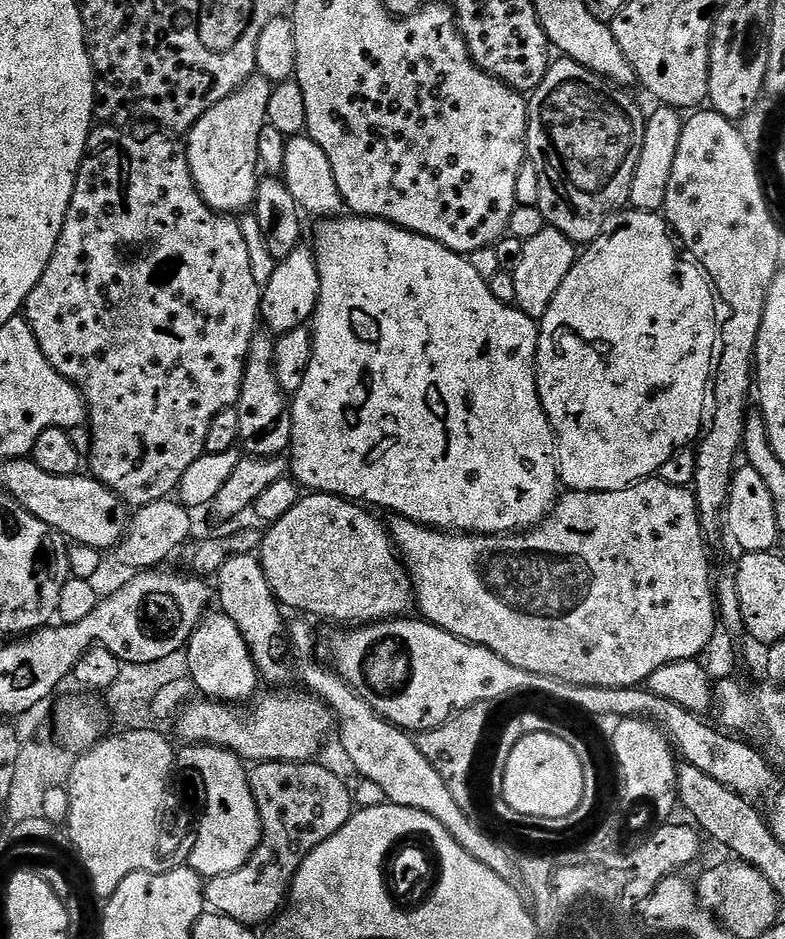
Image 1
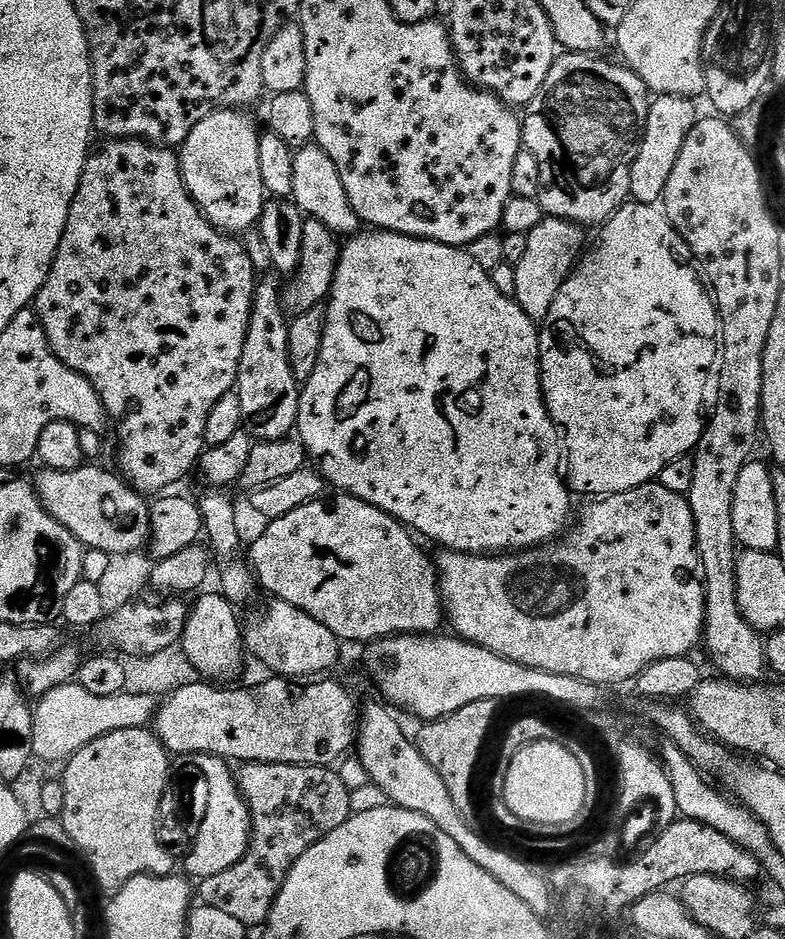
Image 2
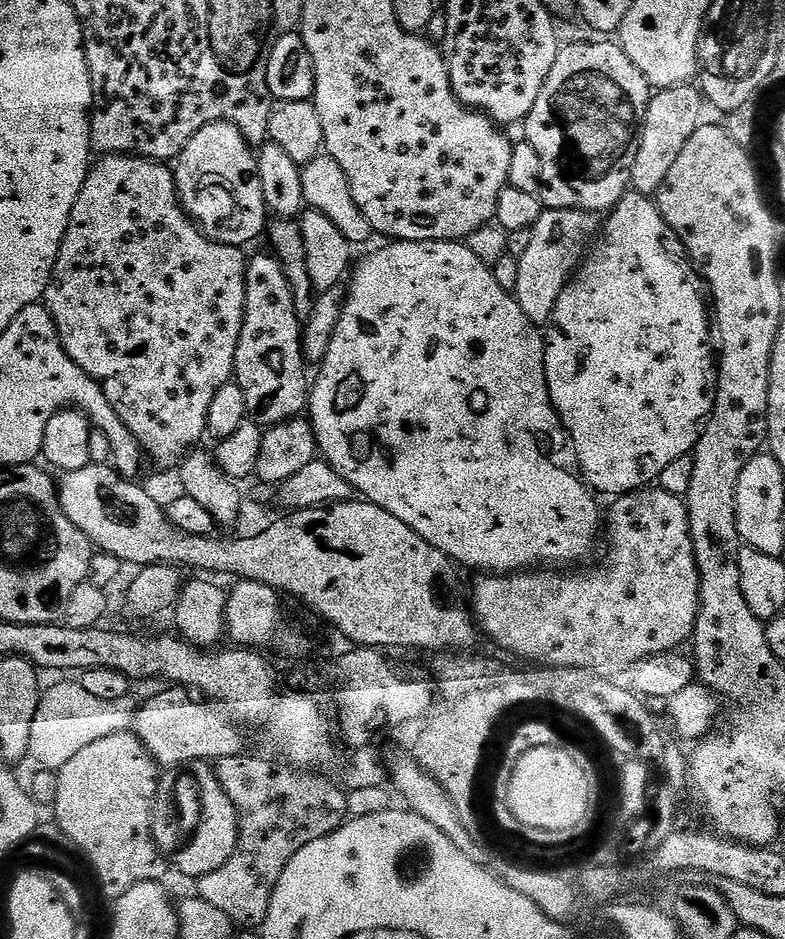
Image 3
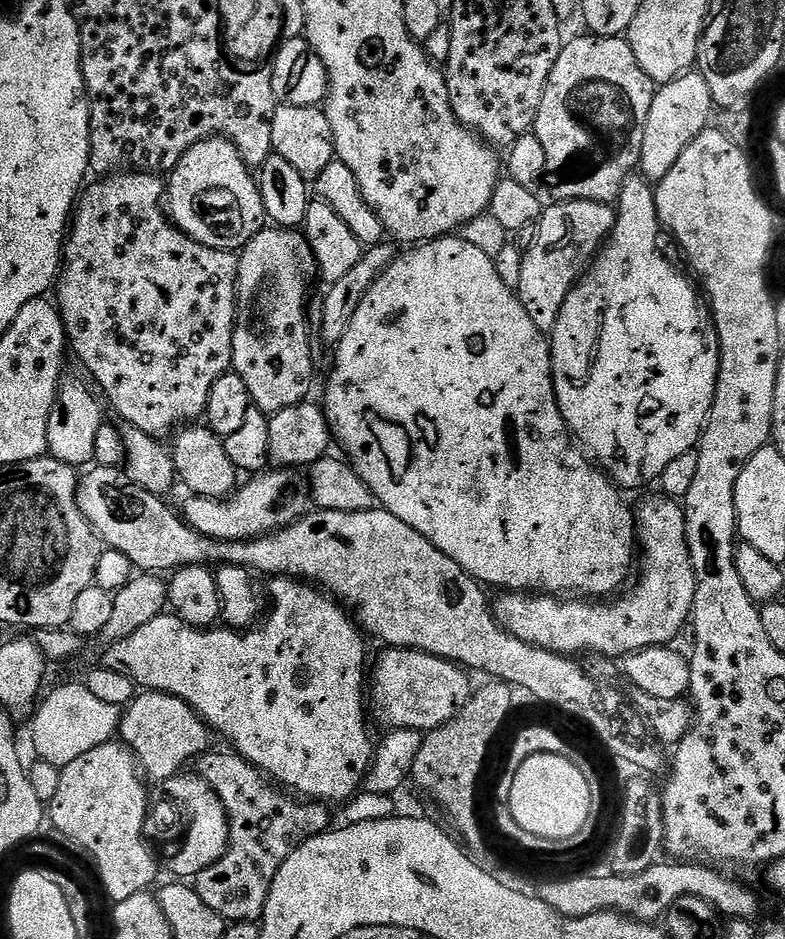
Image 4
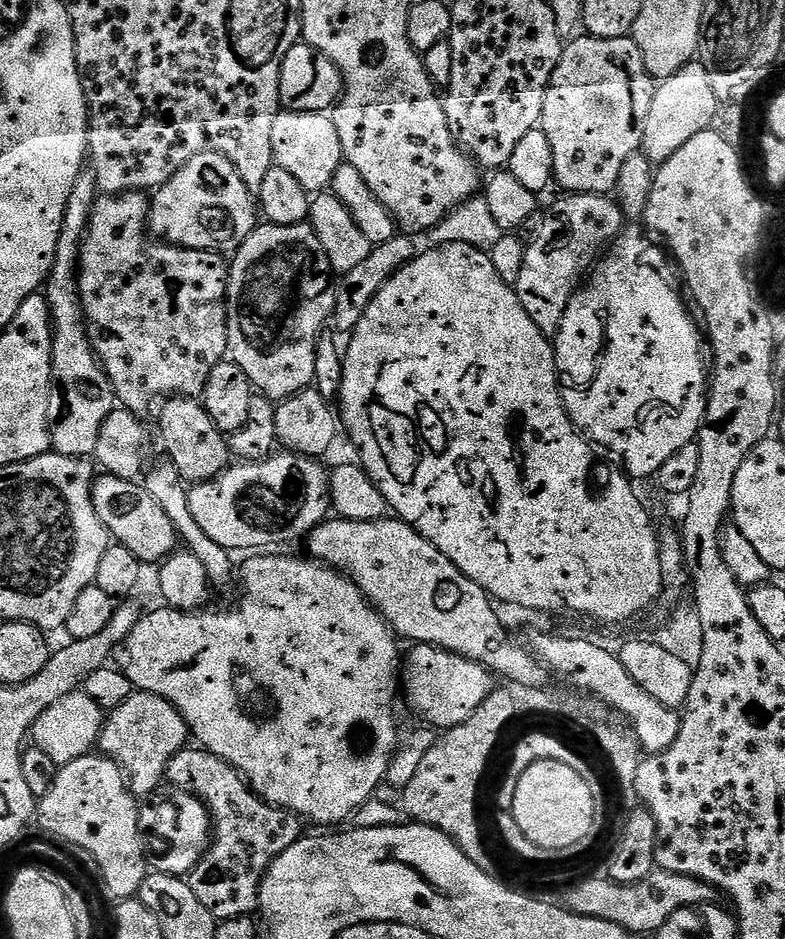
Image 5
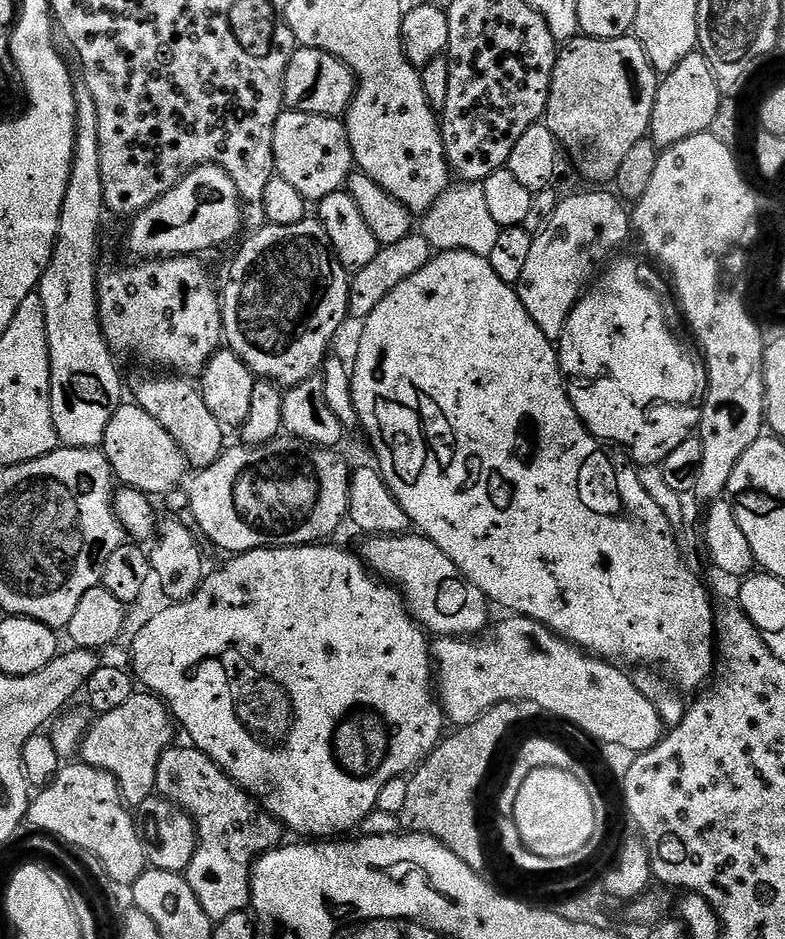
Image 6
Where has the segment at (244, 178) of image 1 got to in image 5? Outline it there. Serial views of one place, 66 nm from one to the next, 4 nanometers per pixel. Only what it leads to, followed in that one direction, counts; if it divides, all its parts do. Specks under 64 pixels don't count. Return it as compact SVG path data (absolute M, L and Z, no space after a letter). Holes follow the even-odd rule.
M203 152L190 158L170 182L155 189L150 200L149 233L165 244L176 244L180 248L232 254L250 238L256 227L258 204L253 189L242 182L230 158L220 152Z

